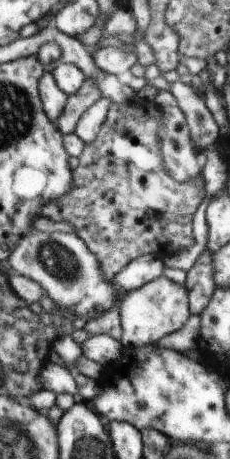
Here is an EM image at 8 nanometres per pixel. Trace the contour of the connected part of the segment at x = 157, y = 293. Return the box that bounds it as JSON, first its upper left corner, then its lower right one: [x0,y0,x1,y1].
[117,275,192,349]

